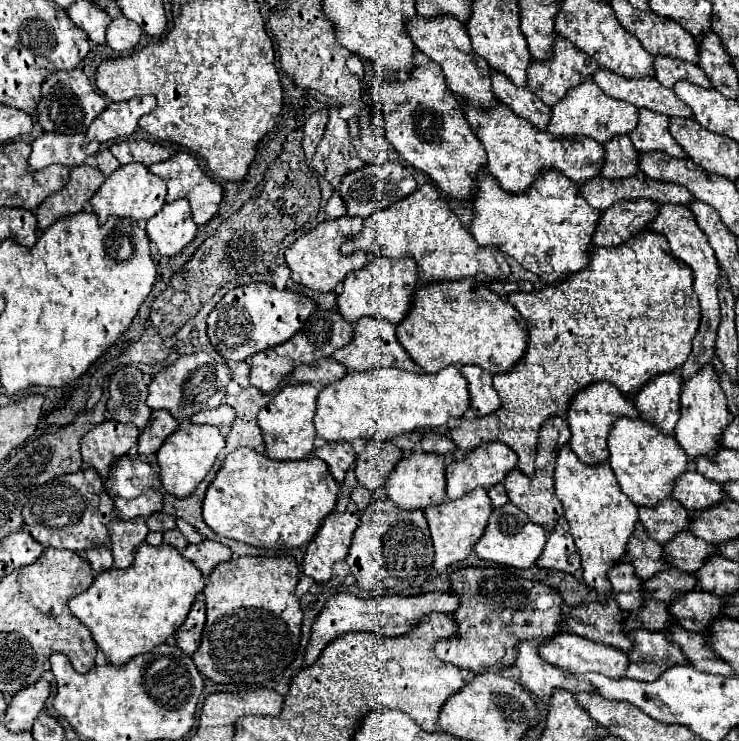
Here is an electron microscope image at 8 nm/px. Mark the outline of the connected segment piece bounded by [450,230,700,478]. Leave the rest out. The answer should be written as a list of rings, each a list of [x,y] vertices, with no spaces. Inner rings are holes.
[[[646,230],[618,248],[594,248],[590,258],[590,266],[572,274],[562,282],[562,288],[546,286],[538,292],[516,292],[508,296],[508,302],[526,320],[528,348],[512,372],[494,376],[494,390],[498,392],[502,406],[484,418],[464,418],[450,430],[450,438],[460,450],[470,452],[486,442],[504,442],[518,454],[520,472],[532,478],[542,424],[550,416],[568,410],[570,400],[580,390],[594,382],[608,380],[622,396],[630,398],[654,376],[672,372],[686,362],[692,350],[692,338],[700,324],[700,304],[692,290],[692,270],[672,256],[666,238]]]

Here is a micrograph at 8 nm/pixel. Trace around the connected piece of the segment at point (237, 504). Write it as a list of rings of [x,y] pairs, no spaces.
[[[238,448],[224,460],[222,470],[204,498],[204,522],[220,536],[256,548],[300,548],[308,544],[322,520],[332,514],[340,486],[328,474],[328,466],[310,456],[296,462],[278,462],[252,448]]]

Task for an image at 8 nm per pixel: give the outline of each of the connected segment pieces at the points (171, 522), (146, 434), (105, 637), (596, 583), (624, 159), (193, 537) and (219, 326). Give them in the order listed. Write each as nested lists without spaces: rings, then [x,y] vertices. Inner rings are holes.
[[[156,512],[156,514],[146,518],[146,524],[148,524],[148,528],[152,532],[166,532],[166,530],[176,528],[176,516],[170,516],[170,514],[164,514],[164,512]]]
[[[154,410],[148,428],[142,430],[138,438],[138,454],[152,456],[160,450],[164,440],[178,430],[178,420],[174,420],[166,410]]]
[[[142,542],[136,552],[136,560],[130,568],[126,568],[126,570],[110,568],[110,570],[100,572],[86,592],[70,598],[68,608],[90,630],[92,640],[106,654],[106,658],[114,666],[124,666],[134,656],[146,654],[148,650],[156,648],[158,644],[164,644],[184,624],[184,620],[194,604],[194,598],[204,588],[204,584],[206,582],[204,582],[204,576],[200,574],[200,570],[192,562],[188,562],[180,552],[176,552],[172,546],[168,546],[168,544],[150,546],[150,544]]]
[[[564,446],[558,454],[554,480],[556,496],[562,500],[564,518],[570,524],[570,534],[574,536],[576,548],[582,558],[584,582],[598,594],[600,600],[606,600],[612,594],[606,574],[626,556],[628,538],[632,536],[634,524],[638,522],[638,508],[628,500],[628,496],[622,494],[608,464],[586,466],[576,458],[576,454],[572,454],[570,446]]]
[[[620,136],[614,138],[612,142],[606,142],[604,150],[606,150],[606,162],[602,166],[604,178],[630,178],[640,174],[638,152],[628,136]]]
[[[178,520],[178,530],[186,536],[186,540],[190,542],[190,544],[198,544],[198,542],[202,542],[204,538],[188,524],[188,522],[184,522],[184,520]]]
[[[252,282],[230,290],[208,314],[208,338],[214,350],[232,362],[244,362],[256,352],[278,346],[292,338],[316,310],[312,298],[290,290],[276,290],[264,282]]]

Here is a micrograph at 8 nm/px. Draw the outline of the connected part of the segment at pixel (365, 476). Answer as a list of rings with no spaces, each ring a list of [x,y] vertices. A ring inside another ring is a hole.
[[[368,442],[366,450],[358,454],[354,468],[358,484],[366,490],[382,488],[396,468],[396,462],[400,462],[400,456],[404,456],[404,452],[392,442]]]

